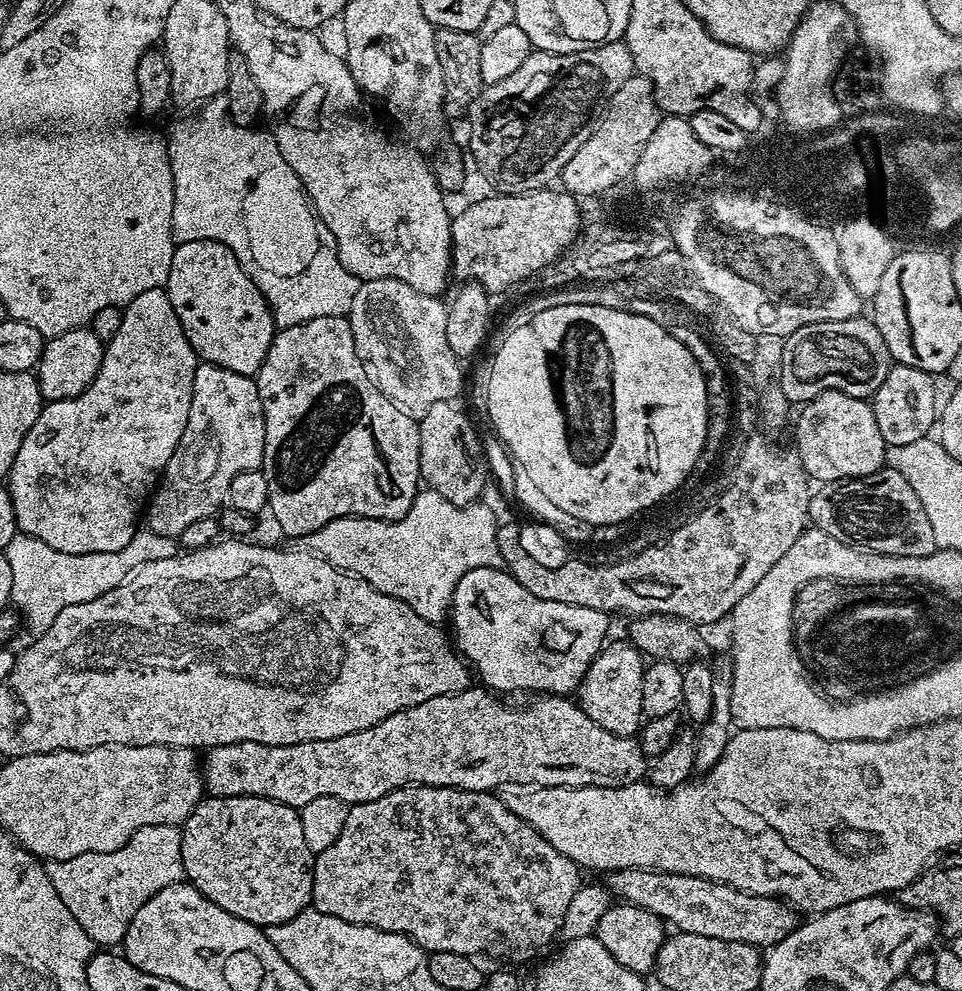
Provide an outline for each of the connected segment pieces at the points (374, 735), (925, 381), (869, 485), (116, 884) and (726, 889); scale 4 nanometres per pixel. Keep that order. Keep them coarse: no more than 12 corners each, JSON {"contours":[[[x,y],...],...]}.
{"contours":[[[483,686],[333,740],[207,749],[208,796],[616,788],[639,739]],[[893,363],[870,398],[887,446],[938,424],[933,373]],[[898,470],[821,483],[808,519],[838,542],[938,550]],[[175,824],[47,865],[93,945],[185,879]],[[607,873],[617,901],[676,932],[773,948],[798,913],[688,874]]]}

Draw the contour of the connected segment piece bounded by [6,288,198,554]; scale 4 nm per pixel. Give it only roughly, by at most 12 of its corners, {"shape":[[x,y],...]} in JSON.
{"shape":[[164,288],[92,385],[40,409],[6,477],[62,554],[134,538],[198,357]]}

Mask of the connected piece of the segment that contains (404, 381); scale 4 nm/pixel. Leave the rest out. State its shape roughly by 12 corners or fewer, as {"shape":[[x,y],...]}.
{"shape":[[365,280],[347,318],[386,398],[422,414],[457,398],[448,304]]}

